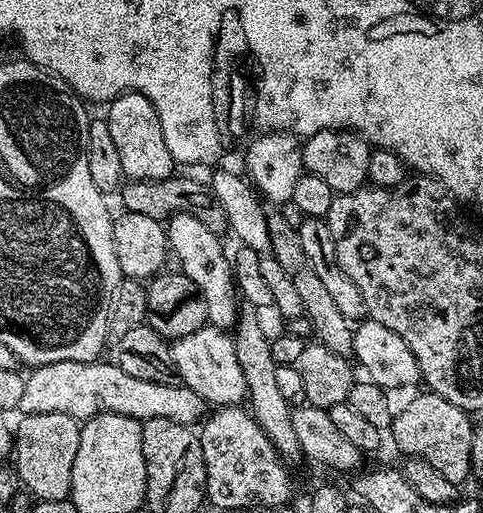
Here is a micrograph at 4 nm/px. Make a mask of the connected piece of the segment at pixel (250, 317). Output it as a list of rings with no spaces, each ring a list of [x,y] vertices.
[[[242,311],[238,315],[235,331],[232,333],[235,354],[239,358],[239,366],[243,370],[243,376],[247,382],[247,404],[253,417],[259,422],[263,432],[267,434],[267,438],[271,438],[273,449],[280,454],[281,459],[286,462],[301,460],[303,455],[292,425],[293,408],[278,389],[275,378],[278,364],[275,362],[275,358],[271,358],[270,337],[265,336],[260,322],[257,321],[257,316],[256,311]]]

